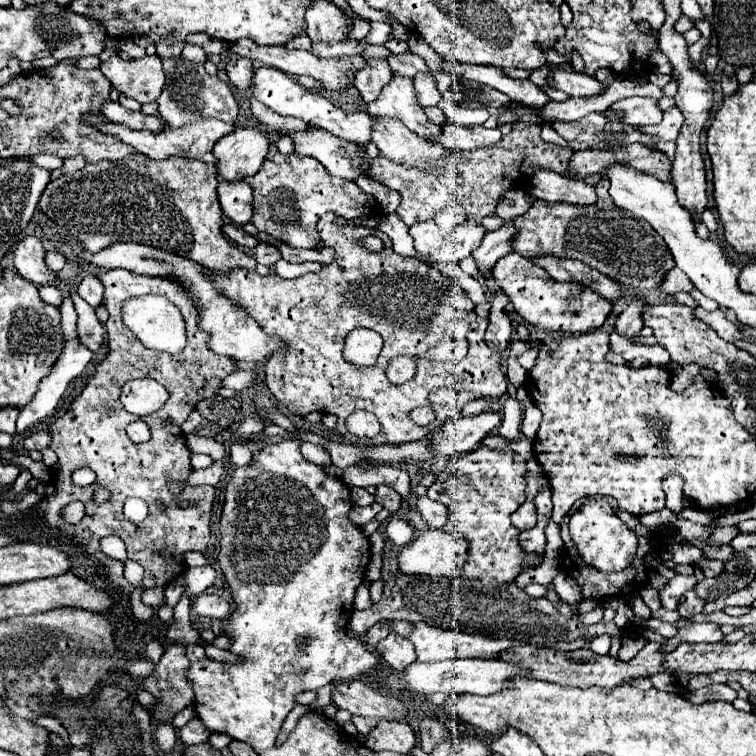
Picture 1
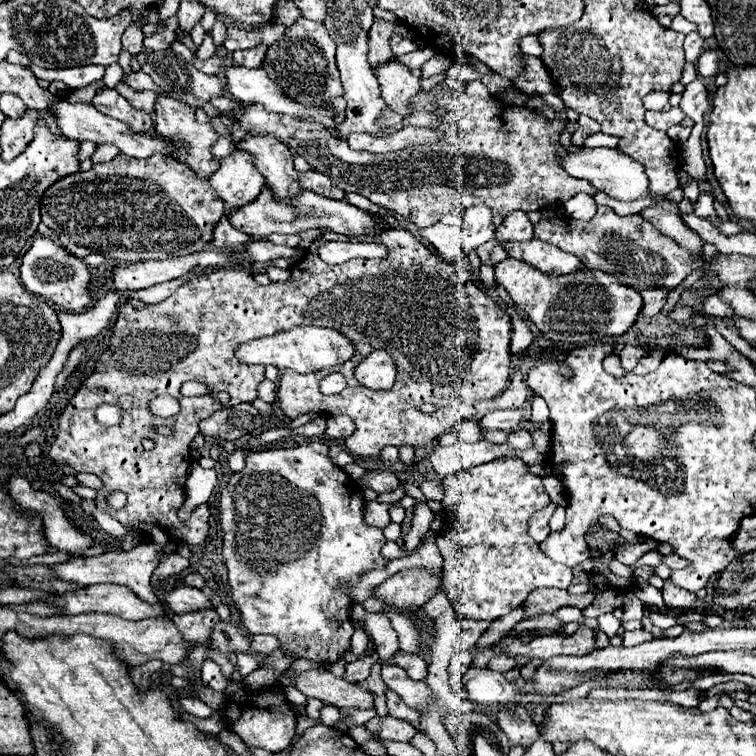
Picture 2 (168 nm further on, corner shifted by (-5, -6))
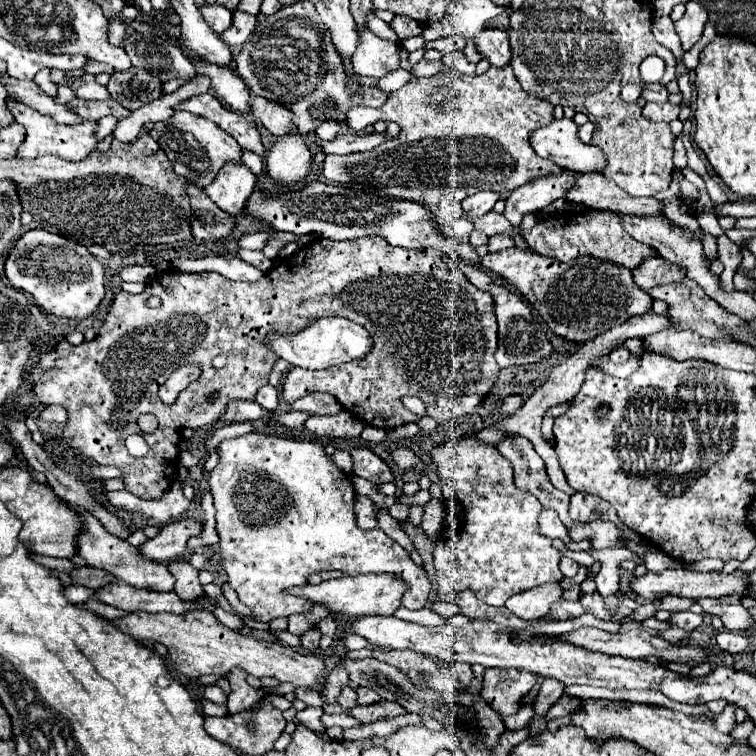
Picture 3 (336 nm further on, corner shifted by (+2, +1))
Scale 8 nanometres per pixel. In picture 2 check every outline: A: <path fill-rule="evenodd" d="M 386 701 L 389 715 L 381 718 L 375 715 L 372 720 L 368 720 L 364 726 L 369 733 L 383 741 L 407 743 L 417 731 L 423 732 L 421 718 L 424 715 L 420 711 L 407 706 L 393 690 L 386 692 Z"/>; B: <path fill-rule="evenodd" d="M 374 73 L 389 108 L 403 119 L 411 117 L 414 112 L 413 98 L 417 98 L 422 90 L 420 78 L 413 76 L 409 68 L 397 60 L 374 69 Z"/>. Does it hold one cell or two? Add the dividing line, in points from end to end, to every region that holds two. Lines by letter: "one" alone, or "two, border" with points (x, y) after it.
A: two, border (389, 715), (408, 721), (418, 730)
B: one

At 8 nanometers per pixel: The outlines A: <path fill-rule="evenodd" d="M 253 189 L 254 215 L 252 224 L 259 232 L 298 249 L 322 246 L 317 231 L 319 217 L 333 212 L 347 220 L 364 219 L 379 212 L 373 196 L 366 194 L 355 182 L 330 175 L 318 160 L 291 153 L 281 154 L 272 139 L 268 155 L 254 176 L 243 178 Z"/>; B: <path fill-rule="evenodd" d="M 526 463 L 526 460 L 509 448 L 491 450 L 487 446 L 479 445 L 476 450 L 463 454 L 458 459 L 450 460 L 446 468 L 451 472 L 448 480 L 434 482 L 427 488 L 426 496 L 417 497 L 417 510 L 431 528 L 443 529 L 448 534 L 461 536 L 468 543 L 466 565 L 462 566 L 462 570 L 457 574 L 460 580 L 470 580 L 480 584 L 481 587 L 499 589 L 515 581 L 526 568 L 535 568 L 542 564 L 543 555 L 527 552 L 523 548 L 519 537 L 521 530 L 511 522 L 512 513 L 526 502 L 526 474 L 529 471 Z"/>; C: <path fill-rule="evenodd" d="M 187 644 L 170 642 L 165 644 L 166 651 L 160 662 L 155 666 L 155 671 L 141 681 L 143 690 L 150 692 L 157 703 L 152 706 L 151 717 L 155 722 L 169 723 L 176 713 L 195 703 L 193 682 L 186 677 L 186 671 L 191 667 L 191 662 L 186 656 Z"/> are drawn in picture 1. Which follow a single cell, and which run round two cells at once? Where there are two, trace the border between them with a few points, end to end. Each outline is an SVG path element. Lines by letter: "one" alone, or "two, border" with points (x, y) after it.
A: one
B: two, border (426, 496), (443, 503), (447, 508), (447, 520), (443, 528)
C: one

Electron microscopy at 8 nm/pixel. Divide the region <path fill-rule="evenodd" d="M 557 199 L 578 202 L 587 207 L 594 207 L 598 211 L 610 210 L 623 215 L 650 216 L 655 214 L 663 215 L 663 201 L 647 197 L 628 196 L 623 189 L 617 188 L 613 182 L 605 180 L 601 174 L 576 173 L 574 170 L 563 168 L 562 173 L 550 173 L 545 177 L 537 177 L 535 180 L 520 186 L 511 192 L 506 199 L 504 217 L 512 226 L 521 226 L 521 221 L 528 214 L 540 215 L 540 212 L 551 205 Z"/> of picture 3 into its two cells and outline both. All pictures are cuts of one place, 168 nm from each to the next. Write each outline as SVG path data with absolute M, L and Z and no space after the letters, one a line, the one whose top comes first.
M563 168L562 173L554 174L550 173L545 177L537 177L535 180L528 182L520 186L518 189L511 192L511 195L506 199L506 206L504 211L504 217L508 219L508 222L512 226L521 226L521 221L524 216L528 214L540 215L540 212L551 205L553 201L557 199L565 199L568 191L575 188L577 184L578 173L574 170Z
M578 173L575 188L568 191L565 201L578 202L598 211L610 210L623 215L663 215L663 201L647 197L628 196L601 174Z

